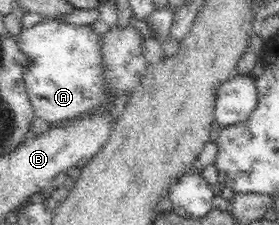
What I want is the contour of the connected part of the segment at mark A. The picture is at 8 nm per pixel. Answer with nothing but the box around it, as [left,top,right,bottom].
[17,18,109,123]

